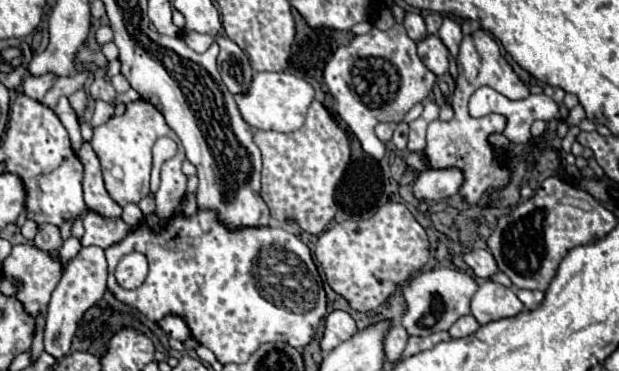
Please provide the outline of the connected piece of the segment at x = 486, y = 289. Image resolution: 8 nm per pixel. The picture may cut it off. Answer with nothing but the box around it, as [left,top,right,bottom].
[472,280,524,324]

